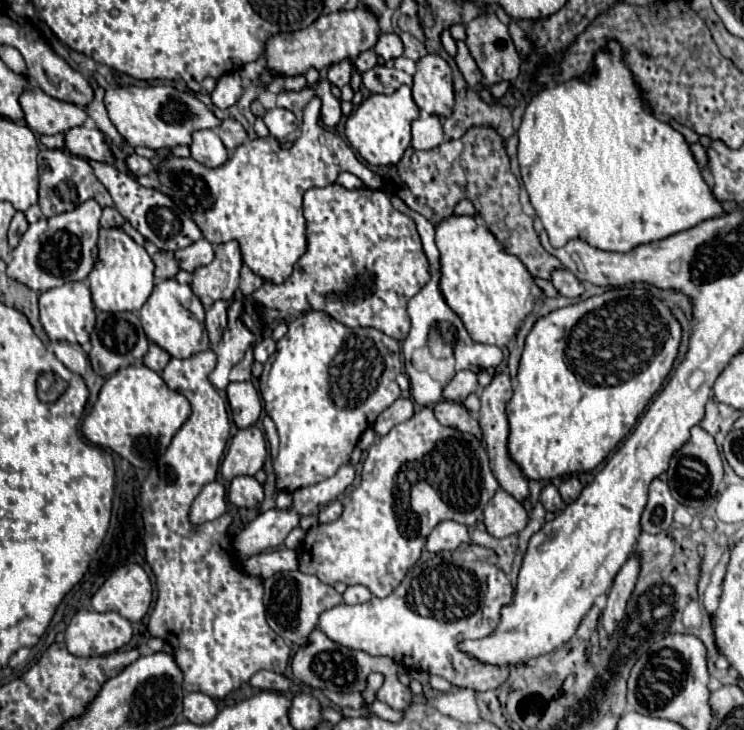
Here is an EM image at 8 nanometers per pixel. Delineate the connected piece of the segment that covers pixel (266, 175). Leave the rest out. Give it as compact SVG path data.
M313 98L303 108L301 134L289 148L283 148L273 136L253 138L237 146L219 168L205 168L191 158L177 158L171 150L157 150L153 158L159 192L169 196L179 208L189 208L193 222L211 244L237 240L243 262L267 282L285 282L297 258L305 252L305 218L301 208L305 190L333 184L339 172L355 174L367 188L385 187L384 180L357 160L341 136L319 126L319 108L319 98Z

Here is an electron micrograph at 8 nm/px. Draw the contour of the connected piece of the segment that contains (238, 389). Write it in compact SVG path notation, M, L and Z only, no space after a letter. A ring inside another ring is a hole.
M231 382L227 386L227 400L237 428L247 428L259 420L261 400L251 382Z

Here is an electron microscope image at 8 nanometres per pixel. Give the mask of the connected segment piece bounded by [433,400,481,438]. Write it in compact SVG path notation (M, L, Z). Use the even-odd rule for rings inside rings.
M443 400L443 402L437 402L435 408L435 418L443 424L443 426L453 426L457 430L463 430L463 432L471 432L473 436L481 438L481 430L479 430L479 424L477 420L471 416L471 412L459 404L459 402L451 402L451 400Z

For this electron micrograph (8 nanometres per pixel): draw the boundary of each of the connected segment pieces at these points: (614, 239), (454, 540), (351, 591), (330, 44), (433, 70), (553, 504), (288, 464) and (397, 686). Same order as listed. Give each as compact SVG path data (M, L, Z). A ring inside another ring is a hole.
M611 40L611 44L607 45L605 52L598 52L594 58L595 74L587 78L587 80L569 80L567 82L558 83L551 90L543 90L539 96L535 96L523 114L523 122L517 130L519 136L519 146L517 146L517 158L519 158L519 168L521 168L521 180L523 186L529 194L531 206L535 208L535 214L539 216L539 220L543 222L547 234L549 234L549 242L553 246L563 246L565 242L573 240L573 238L581 238L583 242L589 242L595 248L601 250L609 250L609 252L629 252L631 248L645 244L645 242L657 242L661 238L667 238L669 234L677 234L681 230L689 230L689 226L697 226L697 222L705 222L705 218L719 218L721 214L725 214L723 206L713 198L707 182L703 180L699 166L689 150L689 144L685 142L685 138L673 130L667 122L659 122L653 114L643 110L641 98L639 98L639 90L633 84L633 78L627 70L626 64L623 64L622 50L618 42Z
M445 520L445 522L439 522L429 534L427 550L429 552L441 552L441 550L453 552L465 542L469 542L467 526L461 526L459 522L453 522L453 520Z
M347 586L347 590L343 592L343 602L345 604L363 604L369 602L371 592L365 586Z
M357 6L353 10L339 10L325 14L313 22L313 26L307 26L305 30L297 32L287 32L287 34L275 34L267 42L267 70L261 74L261 84L269 82L269 68L277 70L279 74L285 76L297 76L305 74L307 68L329 68L331 64L337 64L345 58L355 58L357 54L371 50L381 36L377 16L367 8L367 6Z
M429 54L417 62L417 72L413 76L413 98L419 110L427 114L449 118L453 112L453 76L449 64L441 56Z
M547 484L543 490L541 490L541 504L545 506L545 510L549 512L559 512L565 508L561 496L559 496L559 490L553 486L553 484Z
M309 312L297 320L293 320L289 324L289 330L287 334L277 342L277 350L275 354L263 364L263 374L259 378L259 390L261 390L261 396L265 400L265 410L267 414L273 418L275 426L277 426L277 432L279 432L279 454L277 458L273 460L273 468L275 468L275 474L277 474L277 488L285 490L285 492L295 492L297 488L303 488L303 486L313 486L313 484L319 484L331 476L335 476L335 472L349 464L351 460L351 452L355 448L355 444L359 442L361 434L373 426L373 422L377 420L377 416L389 408L399 396L401 396L401 388L397 386L395 382L395 376L401 372L401 354L399 354L399 342L395 342L393 338L385 336L383 332L375 330L375 328L359 328L359 330L349 330L347 326L343 326L341 322L333 320L329 314L325 312Z
M385 658L381 666L383 666L381 674L385 674L385 682L377 692L377 700L389 704L393 710L405 710L413 700L413 692L409 690L409 686L399 682L397 664L393 660ZM409 696L411 696L411 700L409 700Z

